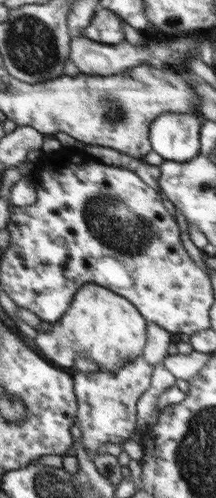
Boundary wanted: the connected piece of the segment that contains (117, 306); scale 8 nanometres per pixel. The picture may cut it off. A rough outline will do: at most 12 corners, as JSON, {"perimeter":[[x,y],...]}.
{"perimeter":[[89,282],[34,340],[69,372],[115,373],[143,358],[149,324]]}

